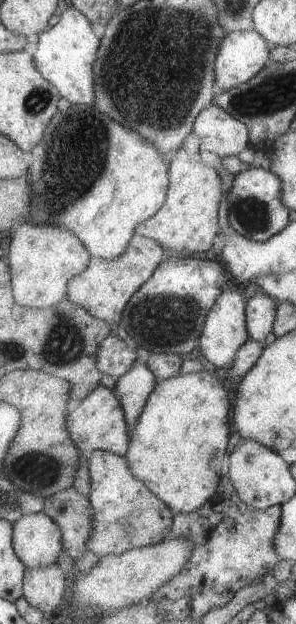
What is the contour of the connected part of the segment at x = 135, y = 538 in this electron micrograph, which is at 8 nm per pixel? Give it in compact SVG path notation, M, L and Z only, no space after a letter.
M102 449L93 451L89 458L93 488L90 500L95 512L89 550L101 558L121 555L133 548L158 544L168 539L175 523L173 508L134 476L128 459Z

